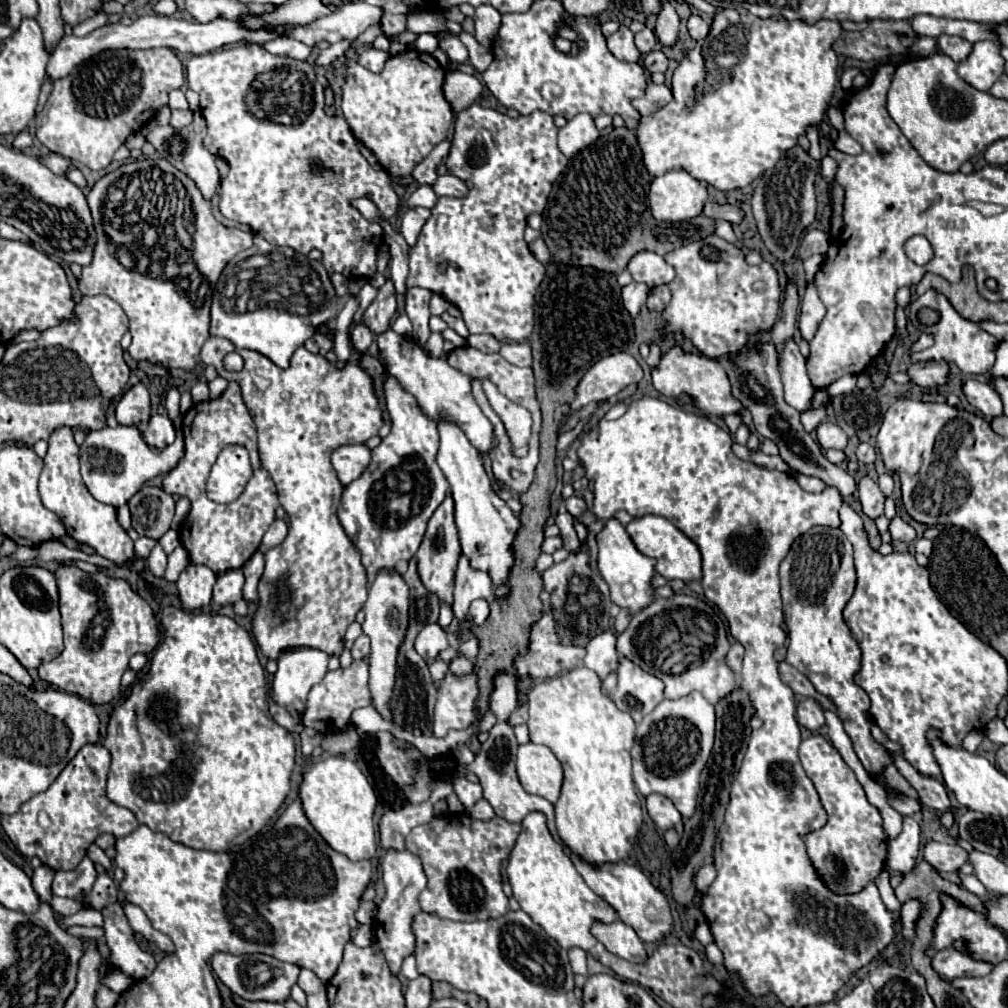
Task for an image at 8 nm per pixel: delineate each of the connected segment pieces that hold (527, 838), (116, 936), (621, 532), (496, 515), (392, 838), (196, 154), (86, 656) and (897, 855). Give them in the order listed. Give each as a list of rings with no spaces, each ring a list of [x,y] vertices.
[[[534,811],[524,817],[522,831],[510,851],[506,875],[520,907],[564,949],[592,949],[596,939],[590,935],[590,925],[594,921],[612,923],[616,919],[616,911],[582,881],[564,847],[550,835],[544,813]]]
[[[122,903],[108,905],[104,911],[104,937],[108,941],[108,963],[120,967],[126,975],[136,979],[148,977],[156,969],[156,959],[144,951],[140,951],[134,941],[134,931],[124,915]]]
[[[608,519],[606,525],[602,527],[602,531],[596,535],[598,541],[598,569],[600,575],[604,577],[604,581],[610,587],[610,597],[616,605],[620,607],[628,607],[630,613],[638,613],[642,611],[654,597],[652,597],[652,575],[654,575],[654,559],[642,555],[636,545],[632,543],[630,535],[626,533],[624,525],[618,519]]]
[[[444,421],[438,423],[438,433],[440,433],[440,449],[436,461],[450,483],[452,499],[456,503],[454,505],[456,527],[460,533],[462,553],[470,557],[472,569],[490,573],[494,593],[506,593],[506,589],[502,589],[502,581],[506,581],[506,573],[510,573],[510,569],[514,567],[512,543],[520,529],[520,521],[506,505],[506,501],[500,499],[500,495],[494,491],[492,481],[480,461],[478,449],[474,449],[474,445],[466,439],[460,427],[456,423]]]
[[[432,803],[404,805],[402,809],[386,811],[380,819],[380,843],[384,849],[404,849],[404,835],[408,835],[416,825],[428,823],[434,817]]]
[[[200,111],[194,113],[194,121],[188,125],[188,127],[182,127],[182,129],[174,129],[170,125],[158,125],[156,121],[150,121],[144,129],[142,129],[142,135],[156,147],[156,153],[158,157],[170,161],[176,169],[180,169],[182,173],[186,173],[200,189],[200,193],[210,201],[214,195],[216,195],[216,189],[218,189],[218,183],[220,183],[220,175],[218,175],[218,169],[216,169],[216,163],[214,163],[214,155],[206,149],[204,145],[204,135],[206,135],[206,121],[202,117]]]
[[[62,565],[56,571],[58,591],[60,591],[60,613],[62,613],[62,627],[64,627],[64,651],[50,663],[42,663],[38,667],[38,675],[42,681],[50,683],[52,687],[74,693],[90,703],[104,705],[110,703],[120,693],[120,679],[128,669],[128,661],[136,653],[150,653],[156,649],[160,641],[160,625],[154,617],[152,607],[144,601],[138,593],[124,579],[108,577],[104,571],[84,573],[78,567]]]
[[[904,817],[900,835],[888,842],[887,866],[908,875],[916,867],[918,853],[920,853],[920,827],[912,817]]]

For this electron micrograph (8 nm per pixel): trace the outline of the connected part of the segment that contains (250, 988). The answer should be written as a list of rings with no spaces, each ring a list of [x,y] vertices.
[[[216,953],[212,957],[212,969],[218,979],[238,997],[246,1001],[286,1001],[290,997],[290,987],[296,983],[300,967],[292,963],[280,963],[278,959],[264,953],[248,953],[248,955],[230,955]]]

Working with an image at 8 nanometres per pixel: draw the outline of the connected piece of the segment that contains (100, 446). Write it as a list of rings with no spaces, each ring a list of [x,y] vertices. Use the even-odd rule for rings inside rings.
[[[104,427],[100,431],[90,431],[86,435],[86,441],[80,445],[80,473],[84,479],[84,485],[92,493],[92,497],[100,503],[112,505],[112,507],[122,507],[138,493],[138,489],[154,479],[160,473],[168,473],[180,457],[184,455],[184,437],[182,431],[176,433],[176,441],[168,445],[160,453],[152,453],[146,441],[142,439],[140,431],[136,427]]]

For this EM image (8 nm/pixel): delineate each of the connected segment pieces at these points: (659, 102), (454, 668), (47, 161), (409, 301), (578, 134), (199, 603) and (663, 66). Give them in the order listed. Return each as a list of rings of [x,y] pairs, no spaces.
[[[648,83],[646,95],[644,95],[642,99],[634,99],[632,105],[638,109],[640,115],[652,115],[652,113],[656,113],[660,107],[664,107],[670,99],[672,99],[672,91],[670,91],[666,85]]]
[[[458,657],[456,661],[450,663],[450,673],[454,673],[456,677],[462,677],[462,673],[470,673],[472,665],[474,665],[474,661],[468,661],[464,657]]]
[[[48,155],[44,159],[40,159],[52,173],[56,175],[64,175],[68,167],[72,167],[72,163],[68,163],[68,159],[64,159],[62,155]]]
[[[412,287],[406,293],[406,315],[410,317],[414,331],[412,337],[424,345],[430,337],[430,329],[428,329],[428,319],[430,319],[430,311],[428,311],[428,301],[430,301],[430,291],[428,289],[420,289],[420,287]]]
[[[586,113],[576,115],[558,131],[558,147],[566,157],[572,157],[574,153],[586,149],[586,145],[592,145],[596,139],[598,129],[594,125],[594,119]]]
[[[188,563],[188,567],[180,573],[176,587],[186,609],[202,609],[212,601],[212,587],[216,581],[216,573],[206,565]]]
[[[654,49],[654,51],[650,51],[650,53],[644,57],[644,67],[646,67],[646,71],[650,71],[650,73],[654,73],[654,71],[664,73],[664,71],[668,69],[668,57],[666,57],[660,49]]]

